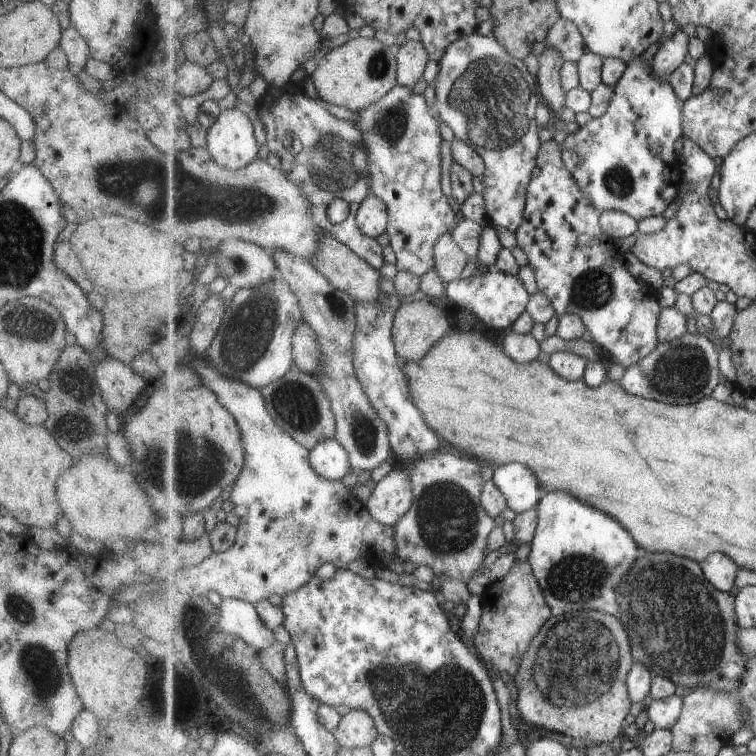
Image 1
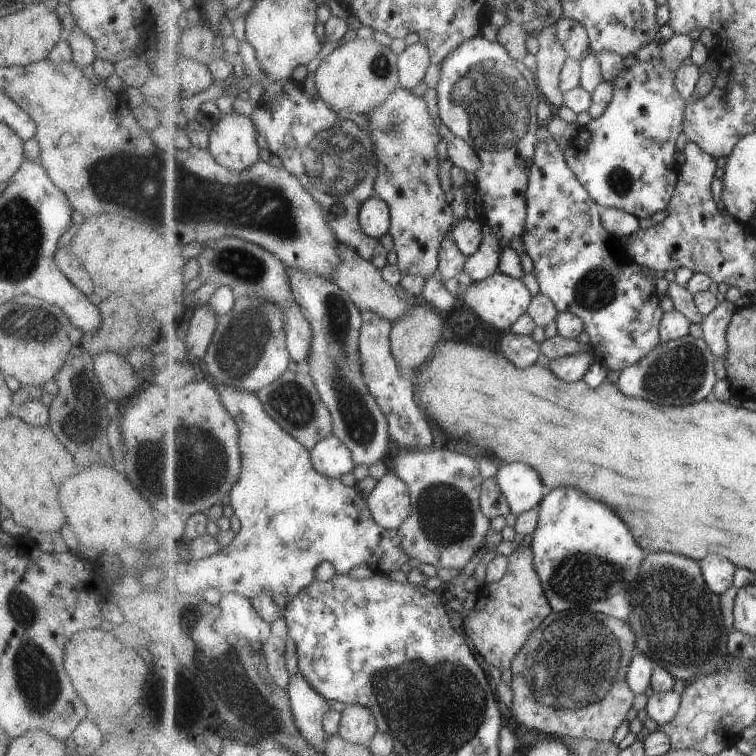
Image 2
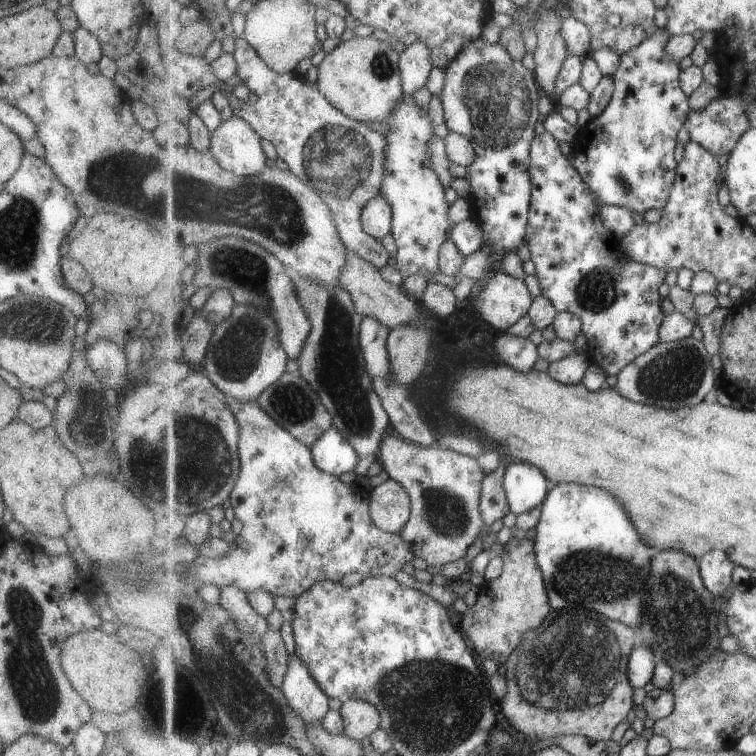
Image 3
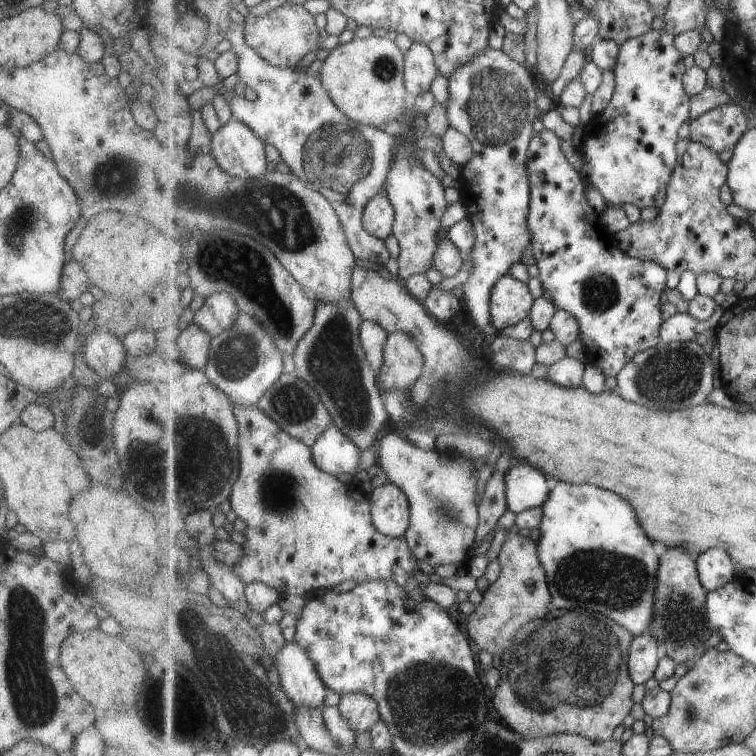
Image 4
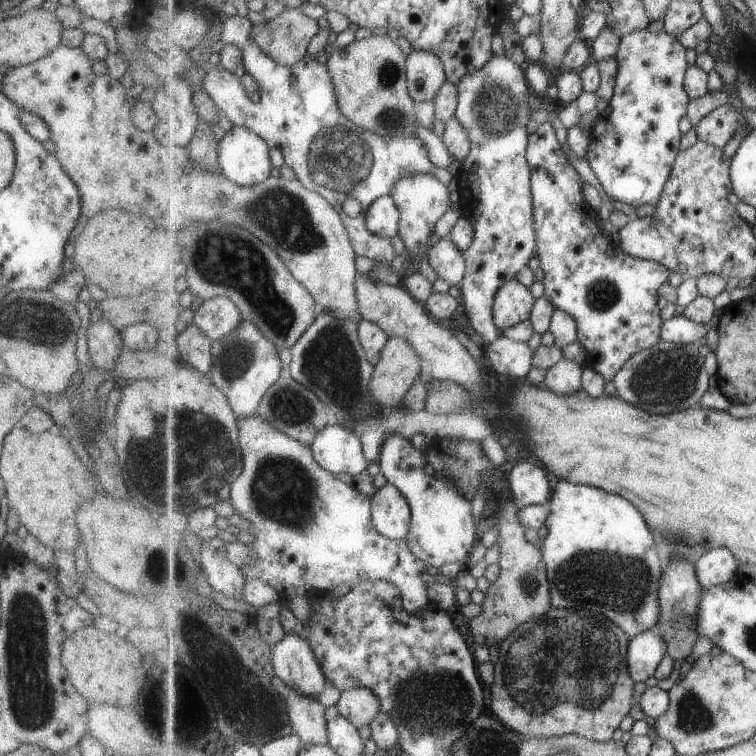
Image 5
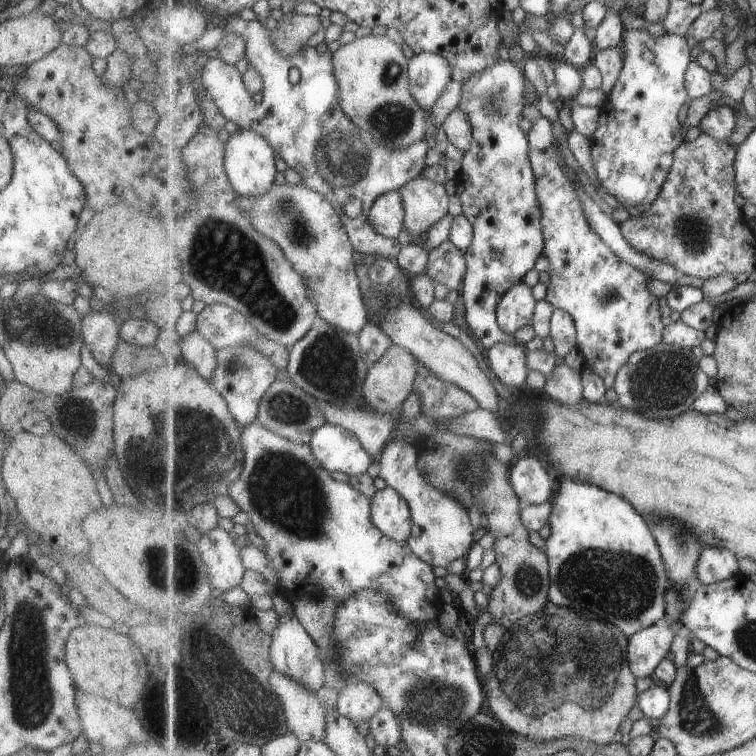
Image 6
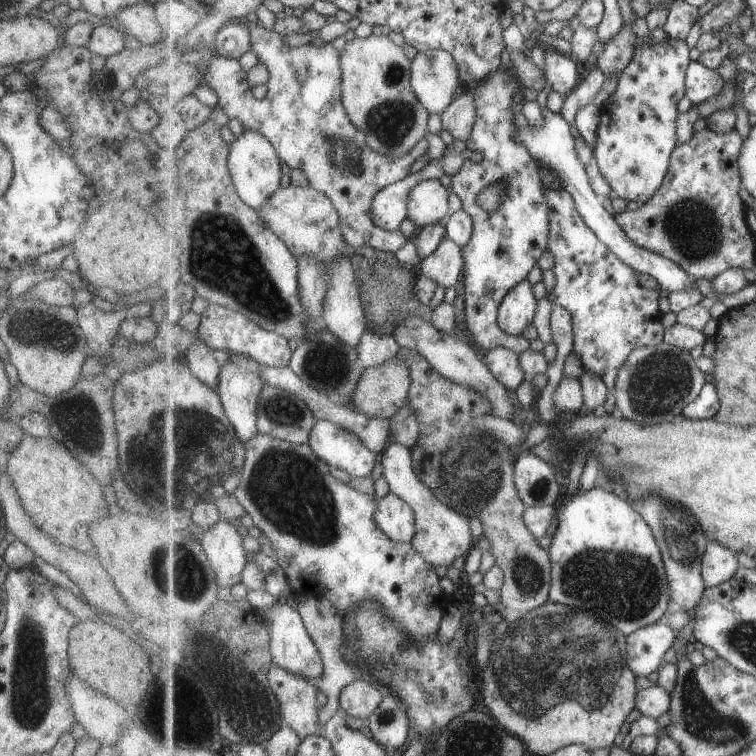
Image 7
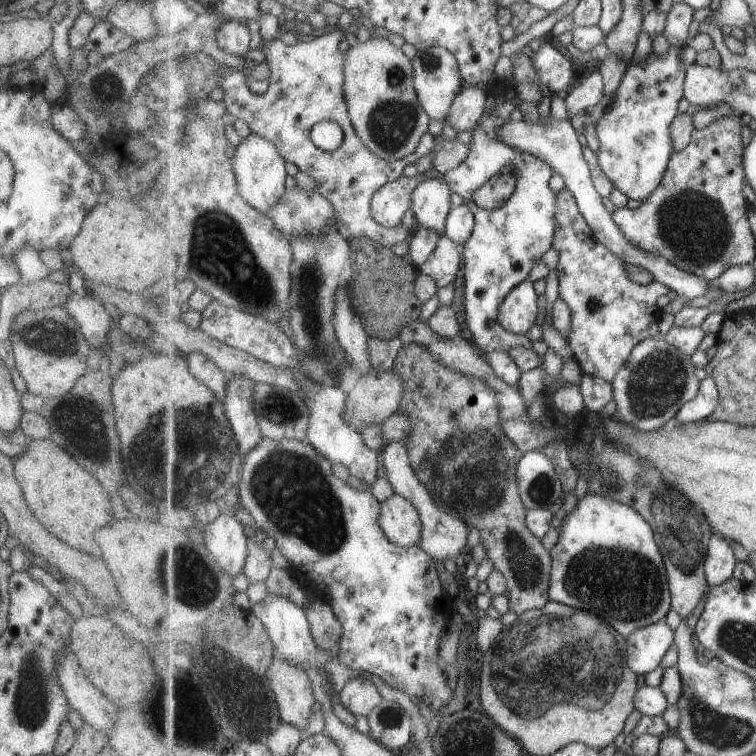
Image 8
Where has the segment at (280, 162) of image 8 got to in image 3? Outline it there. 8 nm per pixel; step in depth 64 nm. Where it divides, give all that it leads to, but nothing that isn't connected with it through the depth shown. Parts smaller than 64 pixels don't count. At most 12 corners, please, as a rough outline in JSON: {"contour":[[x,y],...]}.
{"contour":[[241,116],[222,121],[211,151],[225,170],[267,166],[262,138]]}

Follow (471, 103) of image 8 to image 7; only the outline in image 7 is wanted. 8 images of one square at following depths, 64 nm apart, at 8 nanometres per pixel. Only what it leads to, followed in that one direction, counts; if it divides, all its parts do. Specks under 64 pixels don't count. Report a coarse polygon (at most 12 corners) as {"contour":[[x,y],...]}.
{"contour":[[473,86],[442,112],[453,140],[467,145],[476,125]]}

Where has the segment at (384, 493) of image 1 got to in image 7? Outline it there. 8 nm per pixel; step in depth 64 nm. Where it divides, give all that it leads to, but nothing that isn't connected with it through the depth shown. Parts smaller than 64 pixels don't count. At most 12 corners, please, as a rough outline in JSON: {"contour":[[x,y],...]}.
{"contour":[[393,491],[378,498],[375,520],[394,541],[411,543],[416,512]]}

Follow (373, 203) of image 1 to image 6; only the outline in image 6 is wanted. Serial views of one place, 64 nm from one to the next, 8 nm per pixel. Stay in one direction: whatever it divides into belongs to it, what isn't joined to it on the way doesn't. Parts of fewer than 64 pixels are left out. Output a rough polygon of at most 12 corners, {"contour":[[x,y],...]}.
{"contour":[[402,188],[377,197],[373,228],[396,239],[405,215]]}

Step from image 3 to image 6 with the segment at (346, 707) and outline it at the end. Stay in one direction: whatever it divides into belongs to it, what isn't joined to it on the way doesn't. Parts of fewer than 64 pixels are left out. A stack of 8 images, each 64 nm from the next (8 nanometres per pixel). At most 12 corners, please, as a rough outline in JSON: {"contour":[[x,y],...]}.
{"contour":[[367,683],[344,686],[337,710],[355,724],[369,722],[383,698]]}

